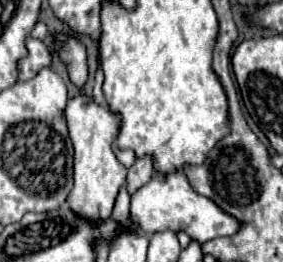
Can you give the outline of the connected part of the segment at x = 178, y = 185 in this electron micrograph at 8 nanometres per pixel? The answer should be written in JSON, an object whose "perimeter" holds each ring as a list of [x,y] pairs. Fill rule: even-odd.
{"perimeter":[[[153,173],[151,181],[137,189],[131,195],[131,219],[145,235],[155,231],[187,231],[187,235],[199,243],[205,243],[213,237],[233,235],[239,229],[237,219],[223,213],[211,199],[195,193],[185,177],[185,173]]]}

